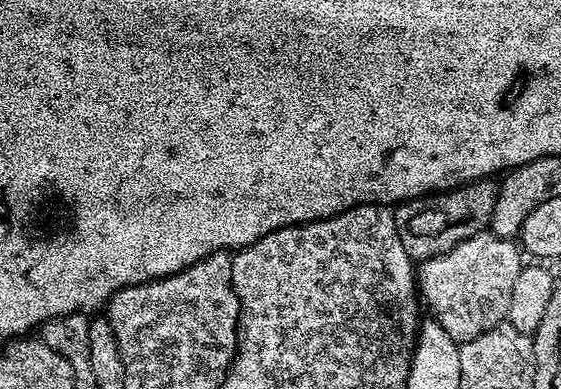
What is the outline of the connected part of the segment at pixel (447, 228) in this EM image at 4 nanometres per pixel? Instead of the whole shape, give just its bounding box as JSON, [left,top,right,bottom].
[393,180,499,260]

